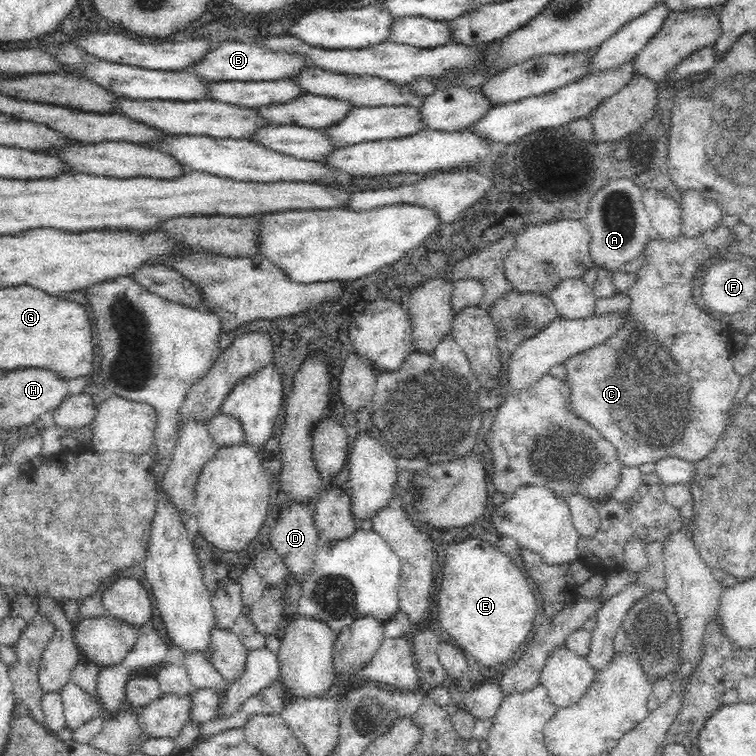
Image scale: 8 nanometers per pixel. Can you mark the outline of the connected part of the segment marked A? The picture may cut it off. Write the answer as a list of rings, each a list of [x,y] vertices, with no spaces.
[[[620,179],[604,185],[591,199],[583,219],[586,232],[590,233],[588,253],[594,266],[610,272],[624,273],[624,264],[642,256],[648,241],[652,239],[649,215],[643,206],[642,189],[632,180]]]

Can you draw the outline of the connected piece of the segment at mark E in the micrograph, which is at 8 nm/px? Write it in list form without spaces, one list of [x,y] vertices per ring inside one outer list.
[[[478,535],[460,544],[450,543],[447,549],[438,596],[438,624],[481,666],[508,664],[532,631],[536,599],[523,571],[519,561],[498,550],[495,540],[488,544]]]

